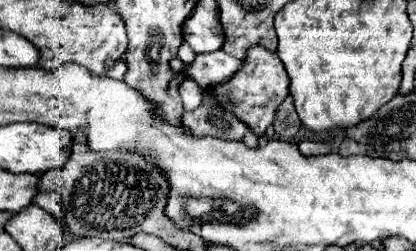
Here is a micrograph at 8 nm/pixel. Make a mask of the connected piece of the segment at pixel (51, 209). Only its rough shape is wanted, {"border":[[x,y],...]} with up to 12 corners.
{"border":[[38,193],[34,203],[52,213],[60,215],[60,195]]}

